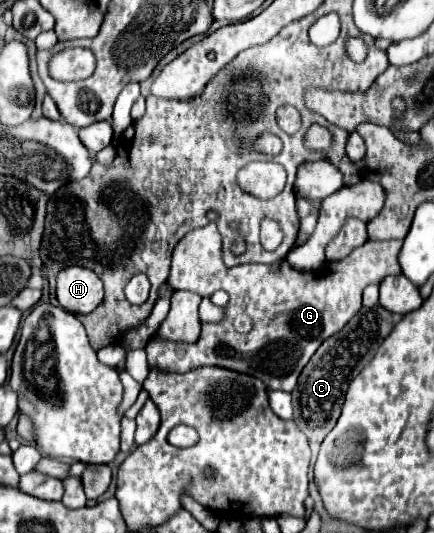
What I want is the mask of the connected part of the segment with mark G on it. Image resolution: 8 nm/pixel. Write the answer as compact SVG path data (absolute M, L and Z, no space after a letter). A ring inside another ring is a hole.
M386 197L386 205L384 205L384 209L382 209L382 213L378 213L376 215L376 219L372 219L370 223L368 223L368 239L372 239L372 241L366 241L364 245L360 245L360 247L356 247L348 257L344 257L342 261L336 261L336 263L324 263L318 271L298 271L298 269L294 269L294 267L290 267L288 265L288 261L286 259L278 259L278 261L274 261L274 263L270 263L270 265L238 265L238 267L226 267L224 265L224 261L222 261L222 237L220 237L220 233L218 233L218 229L216 228L216 219L218 217L217 213L214 211L209 211L207 216L210 220L206 227L200 227L200 229L194 229L194 231L190 231L178 245L176 245L176 249L174 249L174 257L172 257L172 269L170 269L170 277L168 277L168 285L176 290L192 290L193 292L198 293L201 297L210 297L213 294L213 291L216 289L224 289L228 295L230 295L230 303L226 305L226 317L224 317L224 321L220 321L220 323L204 323L202 325L202 333L200 333L200 339L196 341L196 343L174 343L174 341L156 341L156 339L152 339L152 341L148 341L148 345L146 345L146 353L148 353L148 365L152 367L152 369L160 369L160 371L174 371L174 373L188 373L188 371L192 371L192 369L198 369L198 367L206 367L206 365L214 365L214 367L224 367L224 369L232 369L232 371L238 371L238 373L246 373L246 375L252 375L252 377L258 377L258 379L262 379L264 381L264 385L268 387L268 389L280 389L280 391L292 391L294 387L296 387L296 381L298 381L298 375L300 375L300 371L304 369L304 365L310 361L310 357L316 353L316 349L322 345L322 341L324 339L328 339L328 337L332 337L334 333L338 333L358 311L360 311L362 307L362 293L365 287L368 285L369 279L372 281L382 281L384 277L388 277L388 275L400 275L402 271L400 271L400 265L398 265L398 251L400 251L400 247L402 247L402 241L380 241L380 239L404 239L406 237L406 233L408 233L408 229L410 229L410 223L412 223L412 217L414 217L414 211L416 211L416 207L404 207L404 205L400 205L400 197ZM240 315L246 315L246 319L250 319L250 323L252 323L252 327L250 327L250 331L248 333L244 333L244 335L240 335L238 337L238 329L236 329L236 325L234 325L234 319L236 317L240 317Z

